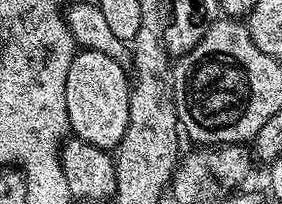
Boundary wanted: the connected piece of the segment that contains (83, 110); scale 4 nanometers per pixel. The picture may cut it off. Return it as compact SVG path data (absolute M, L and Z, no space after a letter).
M80 50L73 55L70 74L66 74L66 114L75 139L105 150L115 149L122 142L128 125L130 91L130 76L124 72L125 65L101 52Z

